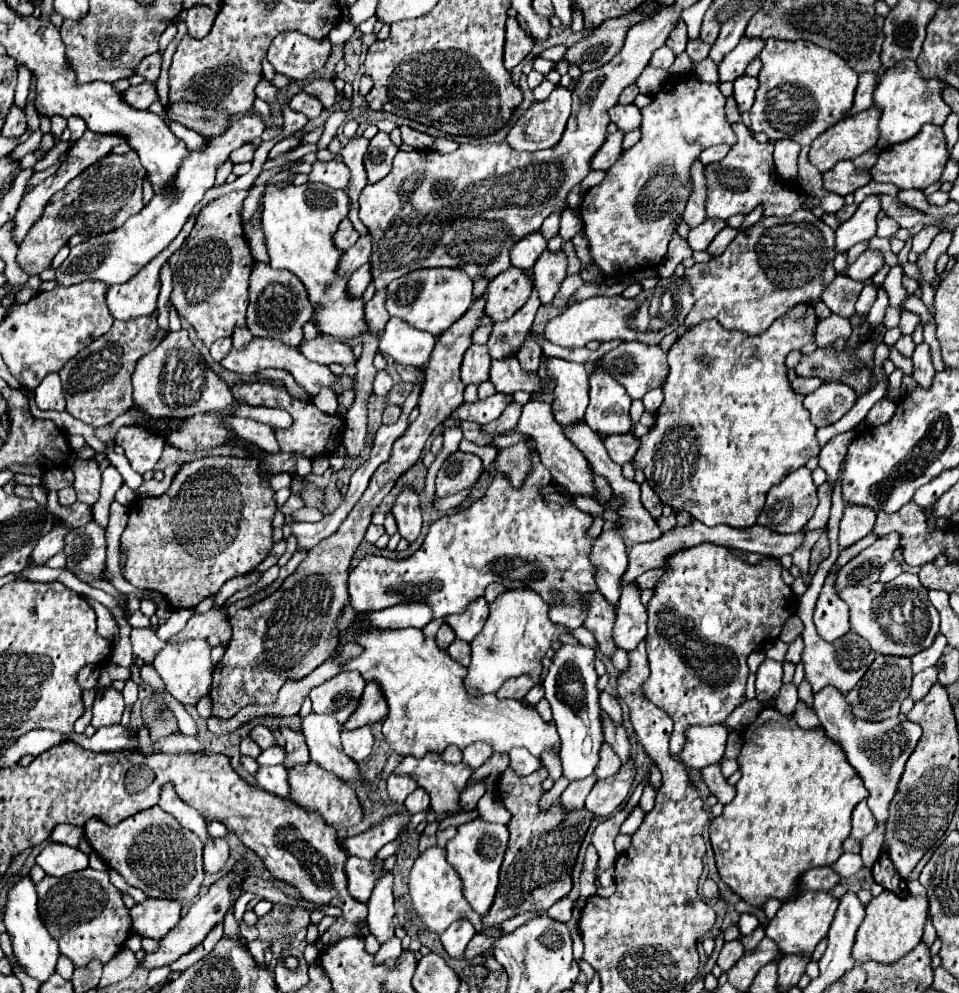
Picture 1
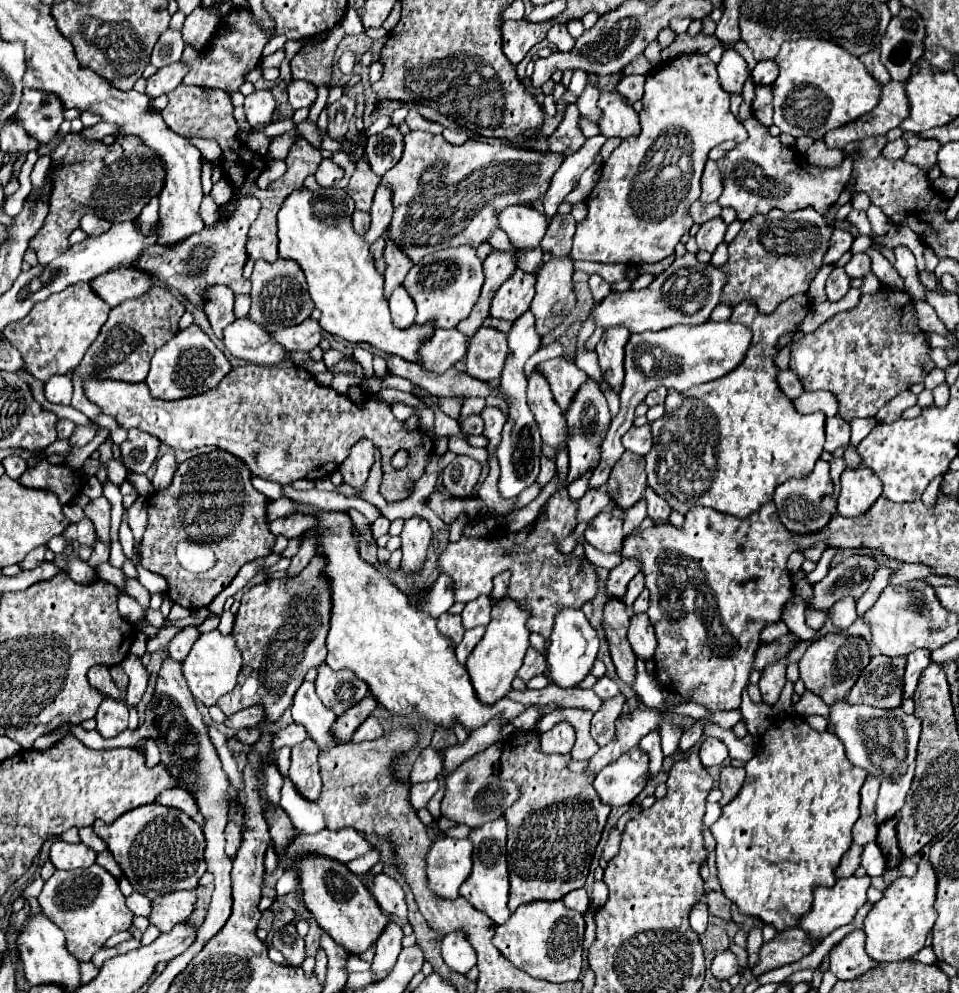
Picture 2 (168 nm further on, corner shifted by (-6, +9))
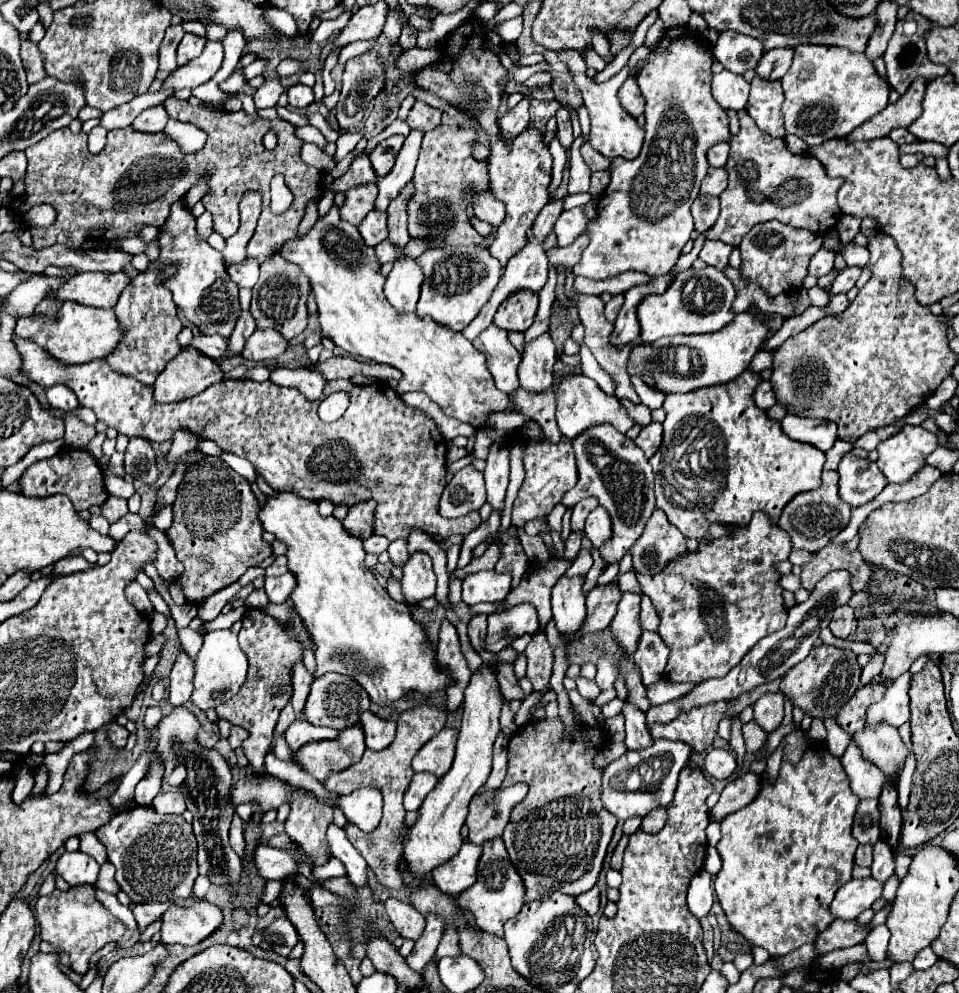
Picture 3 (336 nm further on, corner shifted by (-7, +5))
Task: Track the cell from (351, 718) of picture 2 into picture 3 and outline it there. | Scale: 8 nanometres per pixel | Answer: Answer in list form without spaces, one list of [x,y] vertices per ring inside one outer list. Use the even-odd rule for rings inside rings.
[[[351,726],[341,732],[341,738],[329,742],[309,742],[293,754],[295,764],[311,774],[321,784],[331,772],[341,772],[361,760],[365,752],[365,742],[361,726]]]

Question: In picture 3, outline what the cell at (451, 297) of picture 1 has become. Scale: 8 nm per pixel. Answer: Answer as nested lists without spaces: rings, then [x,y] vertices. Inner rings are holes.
[[[479,246],[431,248],[419,256],[419,264],[425,272],[425,282],[417,302],[417,316],[431,316],[437,324],[455,332],[471,324],[503,276],[501,262],[497,262],[487,248]]]

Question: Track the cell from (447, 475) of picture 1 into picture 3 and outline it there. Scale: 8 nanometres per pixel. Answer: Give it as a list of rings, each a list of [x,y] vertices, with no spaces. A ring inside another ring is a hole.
[[[473,466],[459,470],[445,486],[439,500],[439,514],[445,518],[461,518],[485,504],[485,482],[483,472]]]

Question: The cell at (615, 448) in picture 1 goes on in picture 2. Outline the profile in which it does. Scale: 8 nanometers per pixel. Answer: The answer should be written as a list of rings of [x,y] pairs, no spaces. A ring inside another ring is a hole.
[[[632,426],[624,436],[622,436],[622,444],[628,452],[634,452],[634,454],[648,454],[650,446],[652,446],[652,434],[650,434],[650,426],[642,426],[642,428],[636,428]]]

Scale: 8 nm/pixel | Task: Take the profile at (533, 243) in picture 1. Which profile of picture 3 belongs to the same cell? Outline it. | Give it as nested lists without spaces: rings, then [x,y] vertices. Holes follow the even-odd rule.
[[[477,194],[471,204],[473,204],[473,214],[479,220],[489,222],[491,226],[499,226],[501,218],[505,218],[505,204],[497,200],[493,194]]]

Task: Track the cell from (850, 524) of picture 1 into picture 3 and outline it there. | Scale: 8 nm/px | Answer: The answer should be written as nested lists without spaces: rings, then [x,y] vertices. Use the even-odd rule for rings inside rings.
[[[845,454],[839,462],[839,494],[853,508],[871,502],[885,486],[887,478],[875,462]]]

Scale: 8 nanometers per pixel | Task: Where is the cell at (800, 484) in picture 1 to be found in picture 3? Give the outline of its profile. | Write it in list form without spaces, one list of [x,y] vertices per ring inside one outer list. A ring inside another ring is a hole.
[[[823,470],[821,488],[817,488],[813,492],[799,494],[799,498],[793,498],[793,502],[789,502],[789,506],[785,506],[785,510],[779,518],[779,528],[785,530],[791,536],[793,548],[807,550],[807,552],[817,552],[823,546],[827,546],[849,524],[851,506],[839,498],[837,482],[839,482],[837,472]]]

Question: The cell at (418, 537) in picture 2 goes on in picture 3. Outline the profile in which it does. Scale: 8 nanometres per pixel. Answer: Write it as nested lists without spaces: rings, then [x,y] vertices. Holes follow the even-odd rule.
[[[415,552],[403,566],[403,594],[411,606],[435,596],[435,572],[425,552]]]

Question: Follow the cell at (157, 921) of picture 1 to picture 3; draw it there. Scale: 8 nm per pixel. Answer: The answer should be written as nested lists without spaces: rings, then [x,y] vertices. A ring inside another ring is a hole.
[[[197,900],[191,908],[169,906],[163,914],[161,940],[165,944],[183,944],[195,946],[207,936],[211,936],[223,924],[223,912],[219,906]]]

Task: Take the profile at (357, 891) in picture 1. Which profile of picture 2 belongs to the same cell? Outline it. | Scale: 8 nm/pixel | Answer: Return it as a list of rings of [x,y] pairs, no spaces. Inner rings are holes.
[[[370,872],[364,874],[364,878],[370,878],[368,880],[368,890],[376,898],[376,902],[380,904],[382,912],[406,918],[404,892],[402,892],[400,884],[394,878],[390,878],[386,874],[374,874],[374,876],[370,876]]]

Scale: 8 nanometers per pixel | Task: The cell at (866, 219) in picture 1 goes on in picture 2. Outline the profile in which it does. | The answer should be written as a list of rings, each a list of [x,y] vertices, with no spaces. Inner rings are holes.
[[[834,228],[832,242],[830,242],[830,246],[828,246],[828,258],[824,258],[824,264],[838,262],[840,256],[850,250],[852,242],[854,242],[854,236],[852,236],[848,230],[844,230],[844,228]]]

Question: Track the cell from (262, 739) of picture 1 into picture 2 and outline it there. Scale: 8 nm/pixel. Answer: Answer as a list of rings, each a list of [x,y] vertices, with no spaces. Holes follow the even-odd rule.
[[[290,724],[286,728],[282,728],[280,732],[272,734],[272,748],[280,750],[282,746],[294,746],[298,742],[302,742],[306,738],[306,730],[300,724]]]

